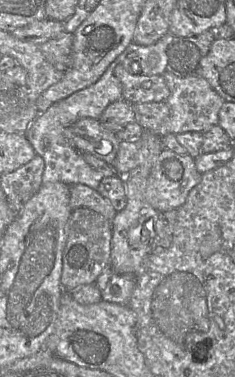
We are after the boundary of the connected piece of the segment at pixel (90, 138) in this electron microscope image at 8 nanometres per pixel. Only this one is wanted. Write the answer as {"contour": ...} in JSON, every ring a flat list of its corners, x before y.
{"contour":[[82,118,64,129,69,143,80,153,90,153,112,166,120,141,99,120]]}

